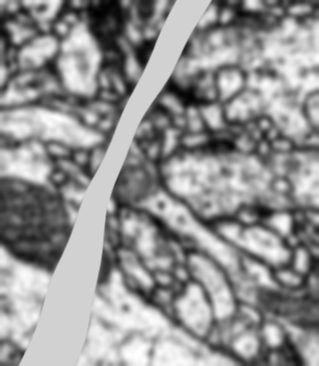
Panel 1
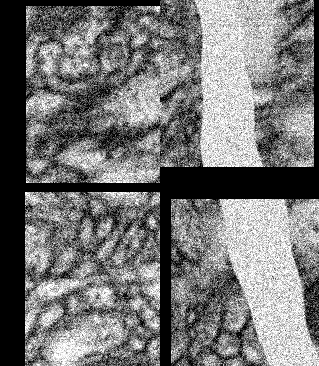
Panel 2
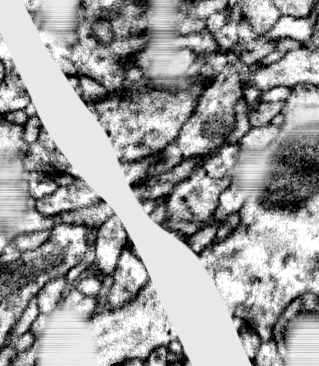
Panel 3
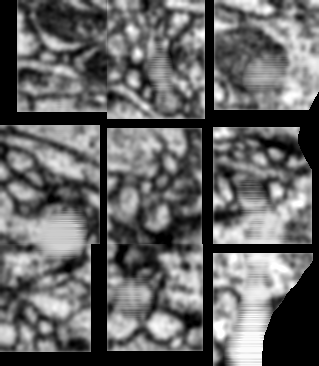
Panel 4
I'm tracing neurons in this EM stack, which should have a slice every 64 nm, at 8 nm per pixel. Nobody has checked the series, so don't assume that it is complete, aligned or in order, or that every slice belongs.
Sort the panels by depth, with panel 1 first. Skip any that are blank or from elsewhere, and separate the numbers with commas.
1, 3, 2, 4

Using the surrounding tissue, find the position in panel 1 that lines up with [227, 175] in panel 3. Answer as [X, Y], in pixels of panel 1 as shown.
[126, 234]

